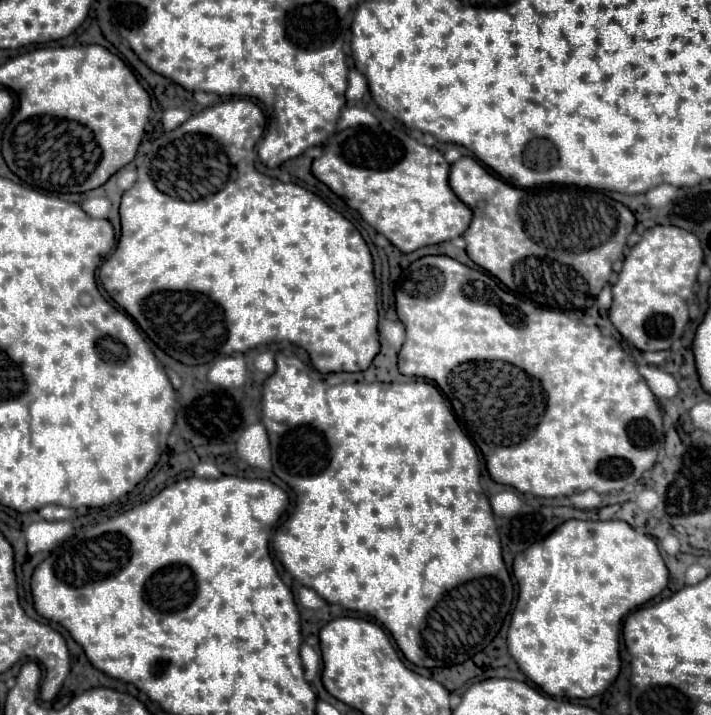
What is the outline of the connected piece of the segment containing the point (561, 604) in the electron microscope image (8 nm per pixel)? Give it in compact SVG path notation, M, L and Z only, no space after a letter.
M565 521L547 539L533 543L515 555L513 573L519 583L519 599L507 633L507 647L519 669L551 697L589 699L603 693L619 675L619 629L623 617L659 595L669 581L669 571L655 545L629 523L613 521Z

